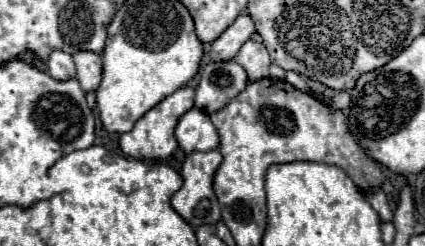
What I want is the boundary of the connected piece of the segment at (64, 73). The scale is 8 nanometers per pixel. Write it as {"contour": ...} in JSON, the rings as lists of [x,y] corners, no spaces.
{"contour":[[[54,49],[48,57],[48,73],[58,79],[58,81],[64,81],[64,79],[70,79],[70,77],[76,77],[76,69],[74,69],[74,61],[68,53],[64,51],[58,51]]]}

